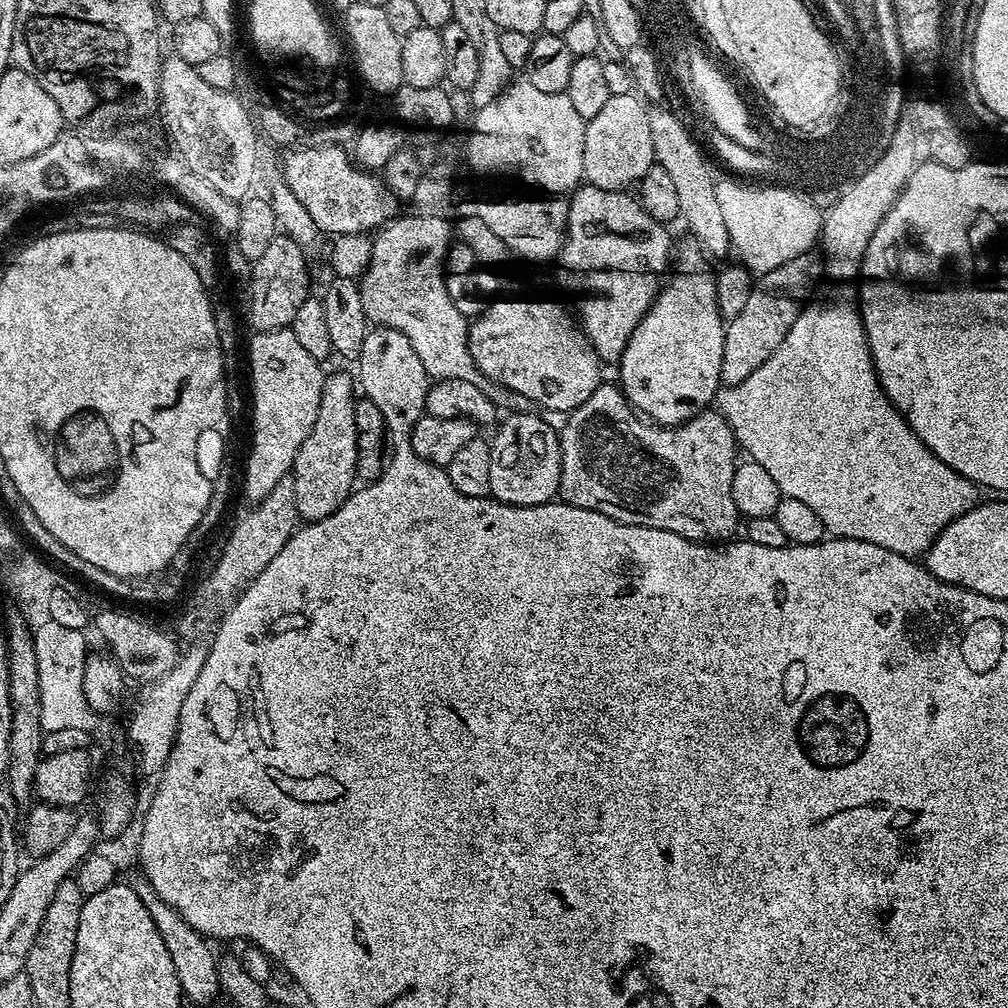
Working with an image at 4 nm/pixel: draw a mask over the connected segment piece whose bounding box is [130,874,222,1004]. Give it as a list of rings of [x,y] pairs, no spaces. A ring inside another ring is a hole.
[[[136,874],[136,877],[130,880],[134,894],[142,898],[142,906],[150,910],[150,918],[154,918],[154,926],[158,926],[158,934],[162,934],[162,942],[166,942],[166,951],[174,962],[174,970],[178,974],[180,990],[185,1001],[192,1004],[212,1004],[216,1000],[216,995],[221,995],[222,989],[220,979],[216,973],[217,957],[212,957],[213,945],[209,943],[200,932],[194,930],[192,926],[172,906],[162,902],[150,886],[150,882],[143,874]]]

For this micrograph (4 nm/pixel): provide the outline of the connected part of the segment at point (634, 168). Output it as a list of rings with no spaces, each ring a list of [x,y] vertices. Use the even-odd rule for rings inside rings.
[[[612,95],[599,114],[584,126],[582,166],[584,180],[602,190],[623,192],[639,185],[641,178],[655,161],[654,141],[650,139],[649,105],[639,95]]]

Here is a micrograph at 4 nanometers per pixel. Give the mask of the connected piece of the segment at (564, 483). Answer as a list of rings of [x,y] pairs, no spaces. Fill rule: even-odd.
[[[601,383],[600,387],[569,413],[569,422],[565,429],[562,429],[558,435],[560,437],[560,461],[562,470],[560,471],[560,490],[559,499],[566,504],[573,504],[579,508],[589,508],[598,510],[598,514],[606,514],[623,524],[633,524],[634,526],[646,526],[647,528],[657,528],[658,530],[670,530],[670,534],[678,534],[687,540],[697,542],[728,542],[733,539],[735,530],[739,524],[742,524],[742,517],[738,509],[734,506],[732,497],[732,483],[734,482],[734,470],[738,463],[738,445],[736,435],[733,434],[731,426],[726,422],[726,418],[721,416],[719,411],[705,410],[694,418],[690,418],[685,424],[675,426],[665,426],[662,424],[653,424],[651,420],[640,415],[632,407],[630,401],[624,397],[623,391],[615,383]]]

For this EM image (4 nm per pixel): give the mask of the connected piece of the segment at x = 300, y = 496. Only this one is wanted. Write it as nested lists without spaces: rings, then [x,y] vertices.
[[[344,372],[325,375],[322,386],[322,402],[318,402],[318,418],[314,418],[314,427],[306,434],[306,442],[298,450],[298,458],[294,458],[291,475],[294,478],[294,494],[296,495],[296,515],[301,521],[321,520],[354,491],[356,480],[356,427],[354,426],[354,406],[358,392],[354,380]]]

